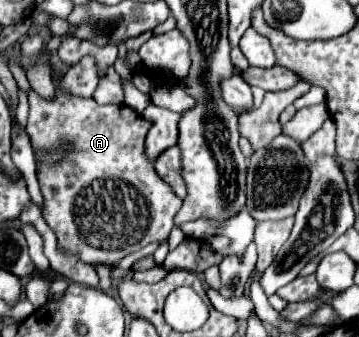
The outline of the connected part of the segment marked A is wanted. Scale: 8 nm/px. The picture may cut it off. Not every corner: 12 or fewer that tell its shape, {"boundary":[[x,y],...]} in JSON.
{"boundary":[[31,90],[25,130],[59,250],[113,266],[169,238],[183,200],[147,120]]}

